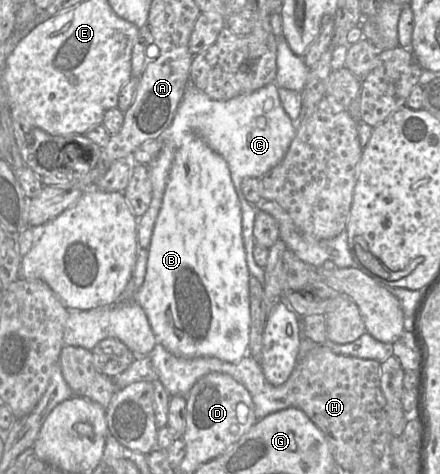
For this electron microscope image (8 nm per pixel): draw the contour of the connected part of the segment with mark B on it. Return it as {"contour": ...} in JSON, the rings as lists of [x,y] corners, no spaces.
{"contour":[[[198,135],[188,137],[176,150],[162,198],[162,204],[157,215],[152,240],[149,247],[146,274],[140,289],[134,295],[133,301],[144,310],[157,344],[161,344],[176,356],[195,358],[210,356],[222,361],[236,363],[248,353],[250,338],[250,273],[246,262],[246,253],[242,237],[242,214],[239,193],[233,183],[231,173],[225,159],[212,150]]]}

